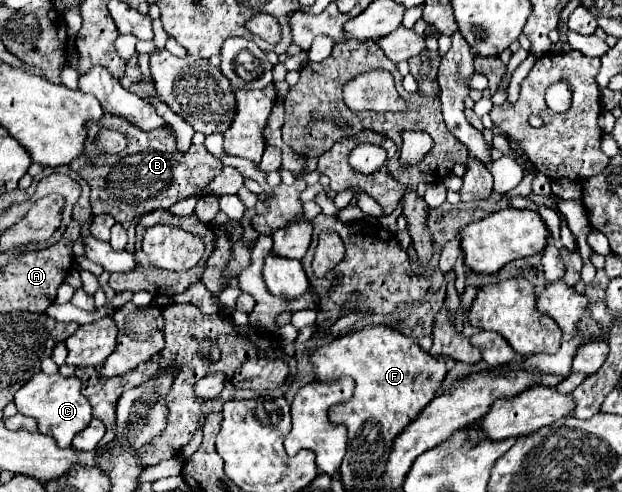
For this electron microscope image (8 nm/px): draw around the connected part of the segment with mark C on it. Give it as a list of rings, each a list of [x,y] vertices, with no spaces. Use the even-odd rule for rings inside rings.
[[[44,372],[36,374],[36,378],[32,378],[32,382],[26,382],[18,392],[16,392],[16,408],[20,414],[30,416],[36,420],[38,430],[42,434],[48,434],[56,440],[56,444],[60,448],[68,448],[72,444],[72,438],[82,432],[88,422],[92,420],[92,408],[90,402],[82,396],[80,392],[80,380],[76,376],[64,378],[60,374],[48,376]]]

